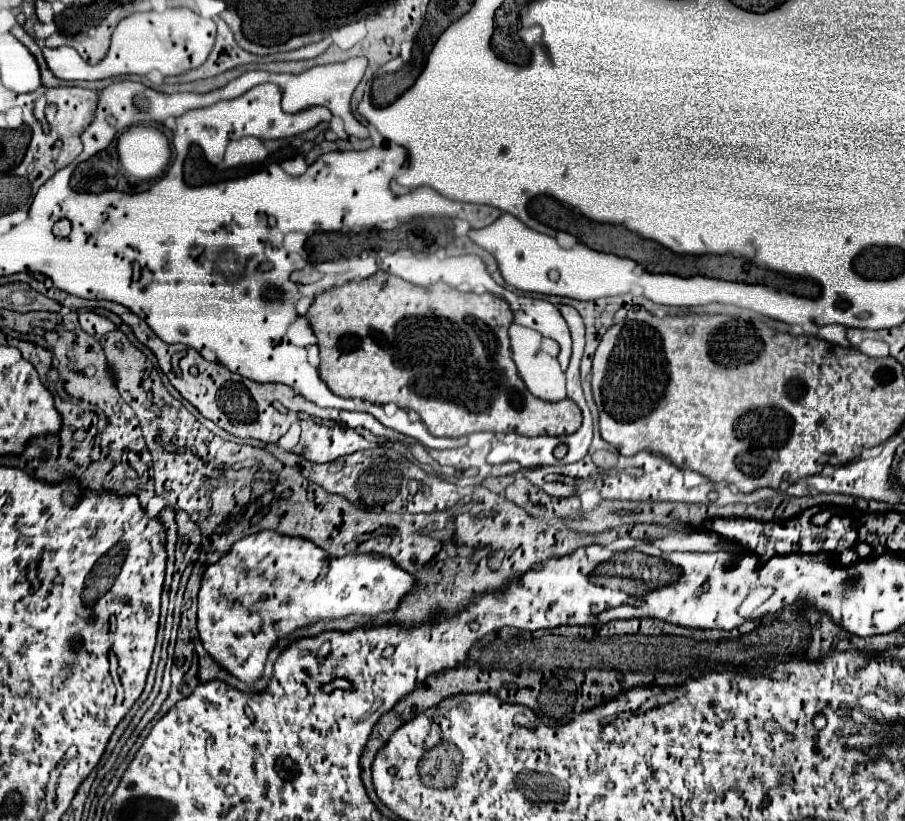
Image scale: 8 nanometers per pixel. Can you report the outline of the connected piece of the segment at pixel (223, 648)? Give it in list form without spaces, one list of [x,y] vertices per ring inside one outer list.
[[[261,531],[237,541],[227,555],[223,555],[215,565],[205,569],[199,589],[197,629],[207,653],[233,677],[251,683],[261,677],[269,649],[279,639],[293,633],[293,629],[317,621],[343,619],[353,613],[375,617],[383,611],[395,611],[399,607],[401,597],[413,587],[415,577],[399,569],[389,557],[381,557],[375,553],[349,553],[341,559],[321,559],[321,549],[315,547],[311,541],[305,541],[301,537],[285,537],[275,531]]]

